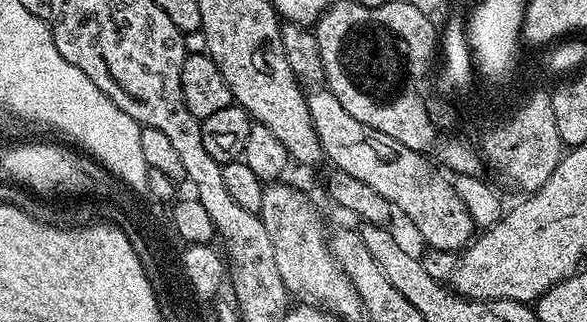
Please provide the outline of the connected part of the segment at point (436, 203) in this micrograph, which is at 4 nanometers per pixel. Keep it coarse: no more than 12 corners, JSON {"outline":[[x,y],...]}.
{"outline":[[307,98],[333,169],[378,190],[427,247],[474,236],[452,180],[425,153]]}

